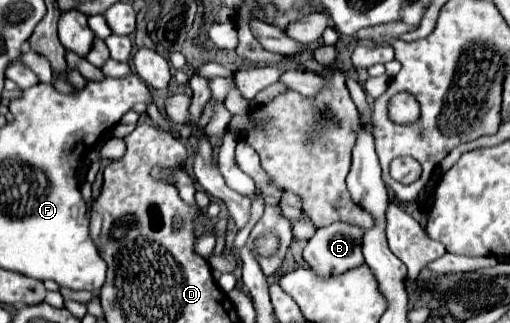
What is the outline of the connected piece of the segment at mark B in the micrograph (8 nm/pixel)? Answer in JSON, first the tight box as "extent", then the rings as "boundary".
{"extent":[303,223,363,279],"boundary":[[[335,223],[329,227],[321,227],[307,241],[303,249],[303,259],[309,269],[323,279],[331,275],[341,275],[347,269],[363,263],[361,235],[363,229],[353,225]]]}

